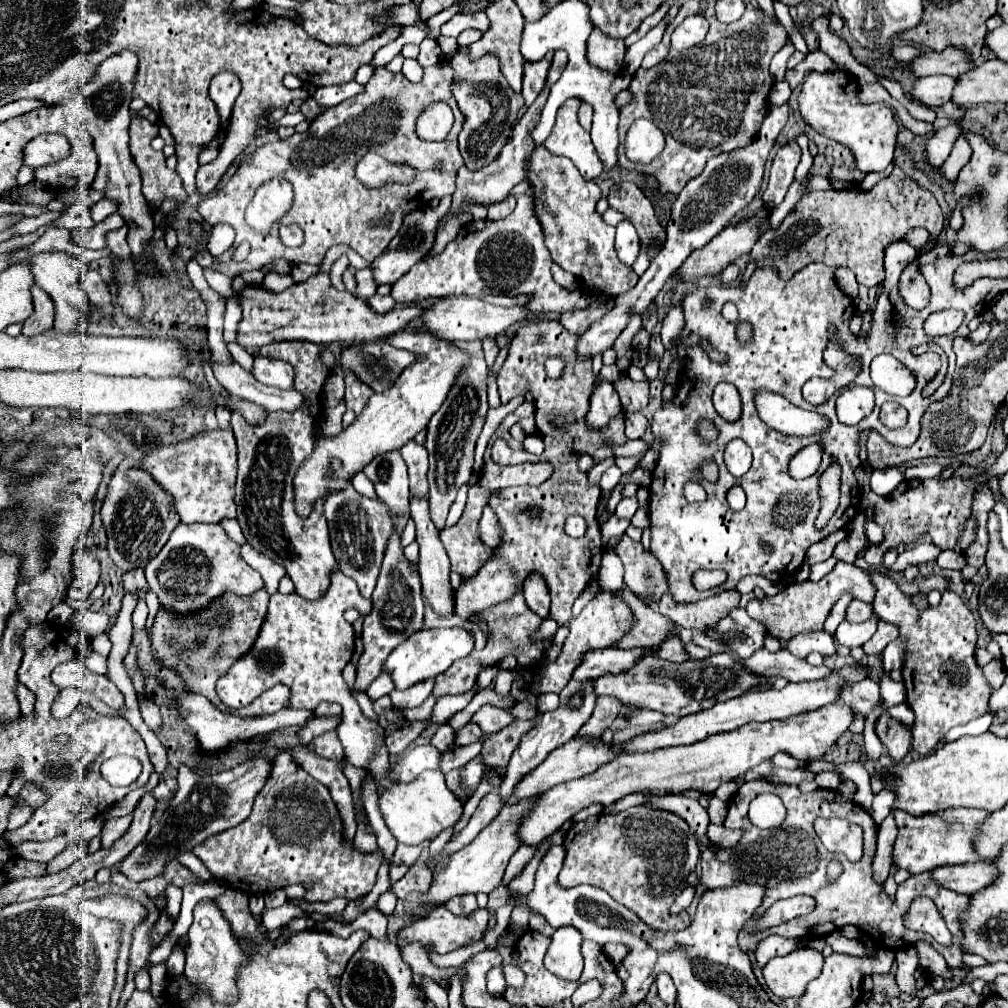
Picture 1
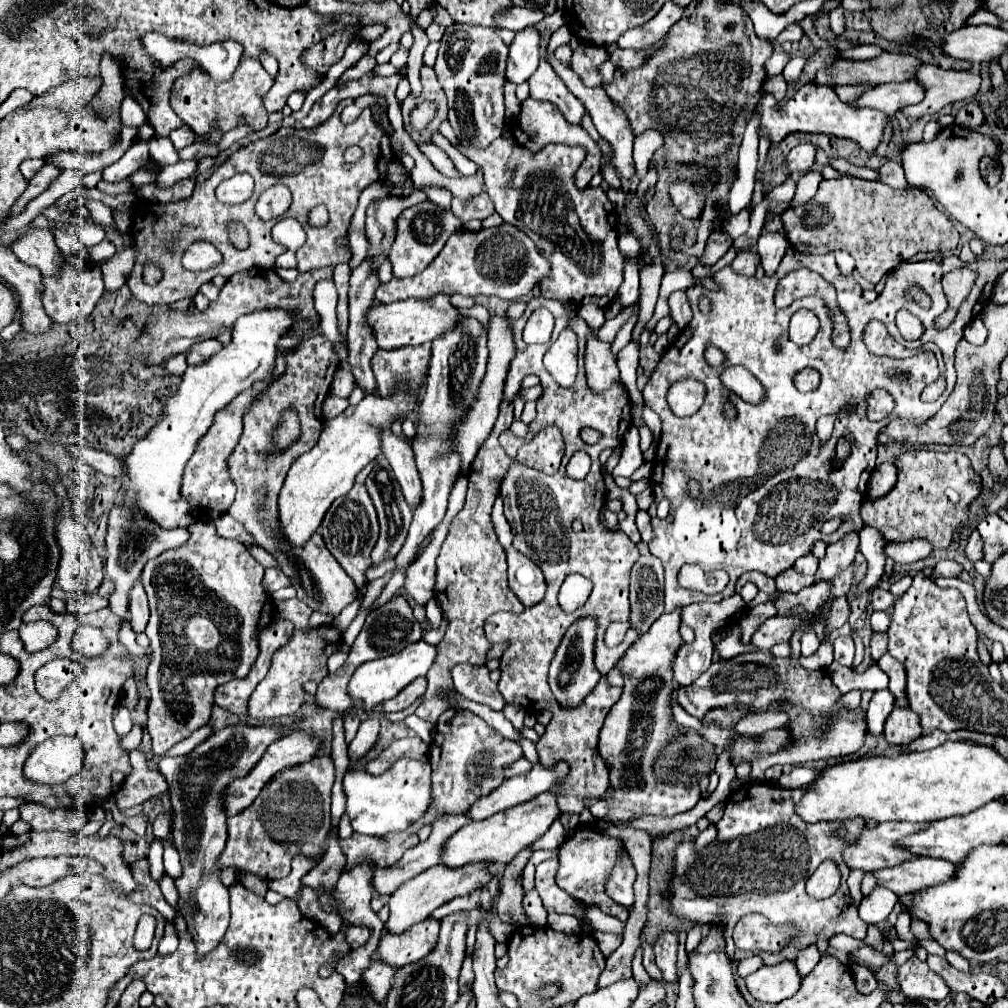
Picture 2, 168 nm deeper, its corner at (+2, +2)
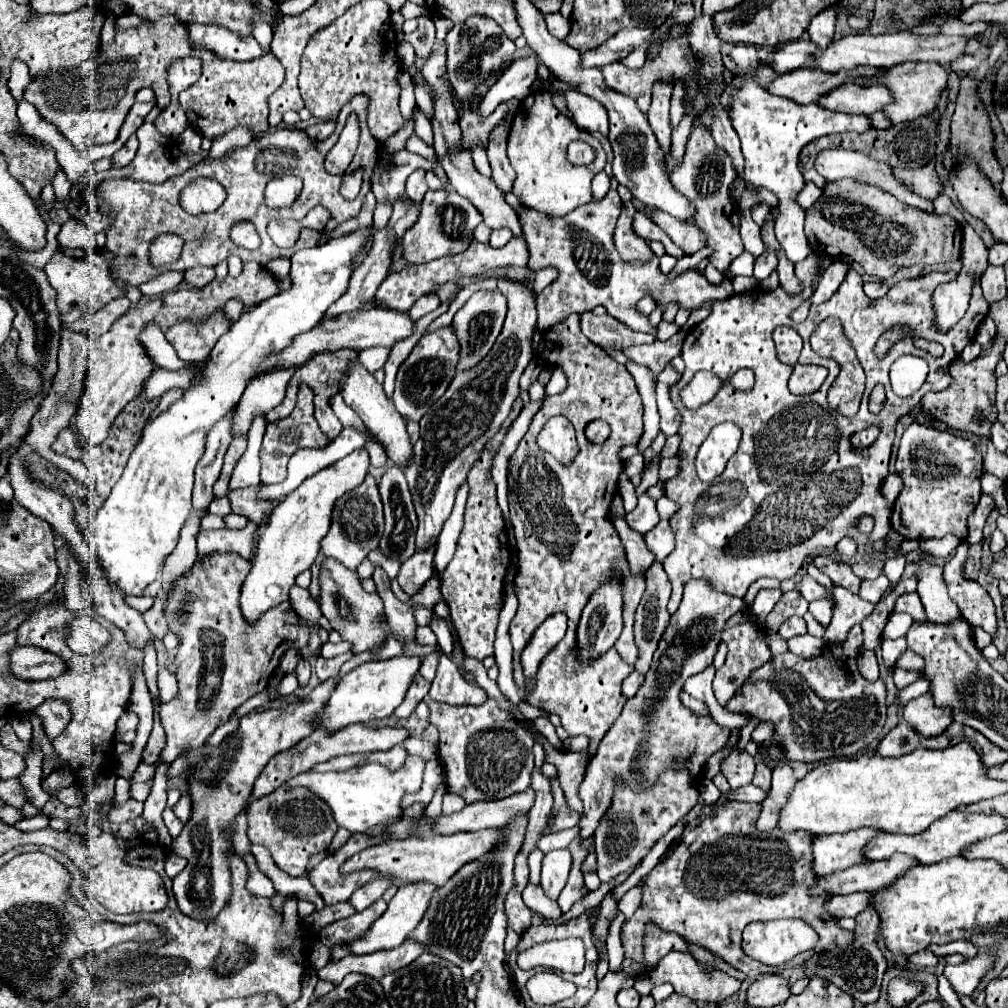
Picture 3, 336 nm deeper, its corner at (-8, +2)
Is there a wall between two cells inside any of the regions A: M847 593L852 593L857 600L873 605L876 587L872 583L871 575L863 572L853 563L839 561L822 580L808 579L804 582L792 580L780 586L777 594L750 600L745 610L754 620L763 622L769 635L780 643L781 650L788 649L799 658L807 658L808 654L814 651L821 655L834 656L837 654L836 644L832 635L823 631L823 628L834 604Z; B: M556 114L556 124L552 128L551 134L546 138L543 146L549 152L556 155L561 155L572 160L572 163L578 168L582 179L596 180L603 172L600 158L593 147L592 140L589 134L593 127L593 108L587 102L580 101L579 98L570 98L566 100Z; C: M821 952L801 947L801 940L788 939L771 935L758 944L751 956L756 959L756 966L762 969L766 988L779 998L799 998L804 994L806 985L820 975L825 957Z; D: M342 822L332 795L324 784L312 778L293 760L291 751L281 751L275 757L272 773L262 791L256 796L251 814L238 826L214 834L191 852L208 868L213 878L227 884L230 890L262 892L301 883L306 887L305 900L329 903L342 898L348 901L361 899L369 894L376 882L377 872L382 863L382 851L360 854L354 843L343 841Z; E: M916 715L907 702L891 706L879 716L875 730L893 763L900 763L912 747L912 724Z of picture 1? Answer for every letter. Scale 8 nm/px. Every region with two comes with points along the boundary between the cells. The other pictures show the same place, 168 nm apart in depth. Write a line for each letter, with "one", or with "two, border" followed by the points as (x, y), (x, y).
A: two, border (822, 631), (800, 633), (787, 644), (787, 648)
B: two, border (581, 101), (577, 108), (576, 119), (579, 125), (588, 131)
C: two, border (800, 947), (781, 956), (772, 957), (761, 968)
D: one
E: two, border (887, 710), (895, 719), (901, 721), (910, 729)

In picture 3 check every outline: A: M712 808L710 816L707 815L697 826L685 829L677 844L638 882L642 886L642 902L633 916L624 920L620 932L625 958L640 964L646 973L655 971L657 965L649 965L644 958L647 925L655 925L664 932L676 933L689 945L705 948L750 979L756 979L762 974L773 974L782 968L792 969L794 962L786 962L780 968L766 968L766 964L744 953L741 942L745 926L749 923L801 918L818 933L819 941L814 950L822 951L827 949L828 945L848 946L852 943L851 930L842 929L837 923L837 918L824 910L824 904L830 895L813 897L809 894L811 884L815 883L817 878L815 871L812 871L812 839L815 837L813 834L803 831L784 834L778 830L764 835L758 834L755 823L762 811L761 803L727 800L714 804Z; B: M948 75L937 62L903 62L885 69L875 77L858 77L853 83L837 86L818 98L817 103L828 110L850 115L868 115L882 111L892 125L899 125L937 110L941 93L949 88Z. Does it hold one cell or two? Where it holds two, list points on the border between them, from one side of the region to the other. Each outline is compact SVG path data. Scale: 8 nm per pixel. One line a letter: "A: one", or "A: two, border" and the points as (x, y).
A: one
B: two, border (853, 83), (862, 86), (868, 84), (883, 85), (892, 95), (892, 99), (882, 110)

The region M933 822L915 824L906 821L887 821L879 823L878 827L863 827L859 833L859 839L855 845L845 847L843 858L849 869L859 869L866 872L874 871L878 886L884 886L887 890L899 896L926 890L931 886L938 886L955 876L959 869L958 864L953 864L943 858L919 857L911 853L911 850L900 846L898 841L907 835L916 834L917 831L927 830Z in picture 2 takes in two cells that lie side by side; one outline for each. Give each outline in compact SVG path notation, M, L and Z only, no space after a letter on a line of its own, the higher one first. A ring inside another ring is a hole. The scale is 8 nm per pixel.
M887 821L879 823L878 827L875 828L863 827L855 845L846 846L843 851L843 858L845 858L846 865L850 870L859 869L866 873L885 870L891 866L903 864L903 862L907 862L908 860L914 860L919 855L911 853L911 850L904 848L904 846L900 846L898 841L907 835L916 834L917 831L927 830L927 827L932 825L932 823L929 821L922 822L921 824L906 821Z
M918 857L898 866L874 871L874 874L878 886L884 886L899 897L948 882L958 869L958 864L943 858Z

